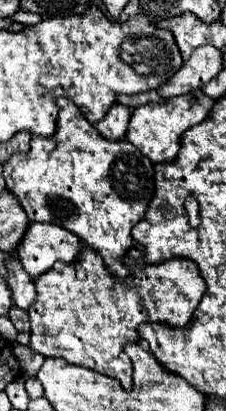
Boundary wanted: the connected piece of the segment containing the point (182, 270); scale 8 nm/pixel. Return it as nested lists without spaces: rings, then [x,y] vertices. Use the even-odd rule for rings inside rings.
[[[135,243],[123,257],[131,267],[131,283],[113,279],[105,267],[101,255],[93,249],[85,249],[87,259],[81,259],[85,279],[77,277],[77,263],[57,263],[49,273],[35,279],[37,299],[29,307],[31,317],[31,349],[45,357],[61,357],[67,363],[79,363],[89,369],[97,369],[121,383],[123,389],[131,389],[133,367],[123,353],[123,345],[137,341],[139,323],[169,323],[173,327],[185,327],[191,321],[199,299],[205,295],[207,285],[199,275],[195,261],[169,259],[157,265],[141,263],[141,247]]]

